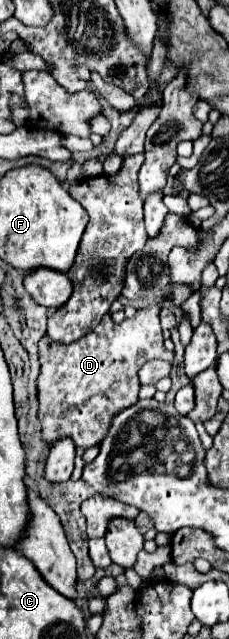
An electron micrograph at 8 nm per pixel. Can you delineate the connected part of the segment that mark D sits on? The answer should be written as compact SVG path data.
M150 303L136 311L134 317L114 323L104 315L94 331L70 345L58 345L48 335L40 341L40 423L42 437L48 443L70 435L78 449L98 445L110 429L110 419L138 401L138 369L152 359L172 361L174 353L166 351L160 327L162 303Z

